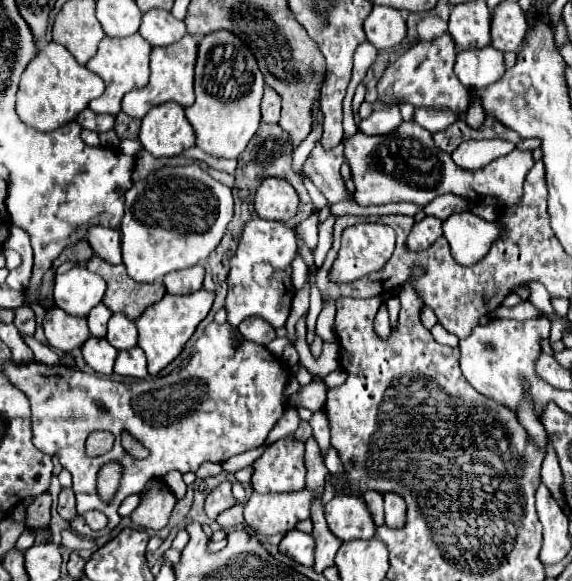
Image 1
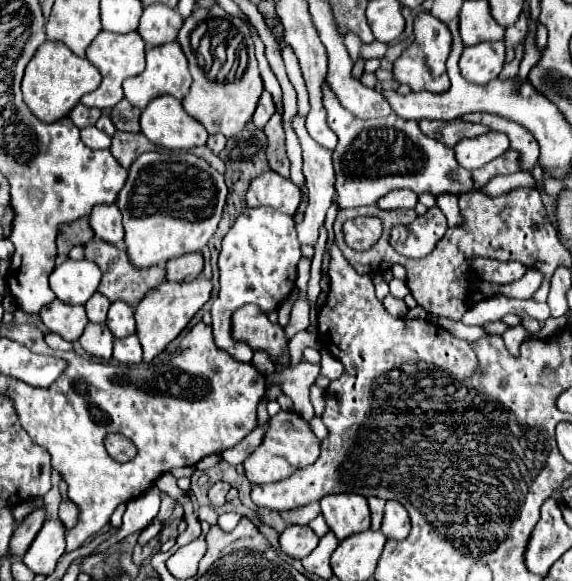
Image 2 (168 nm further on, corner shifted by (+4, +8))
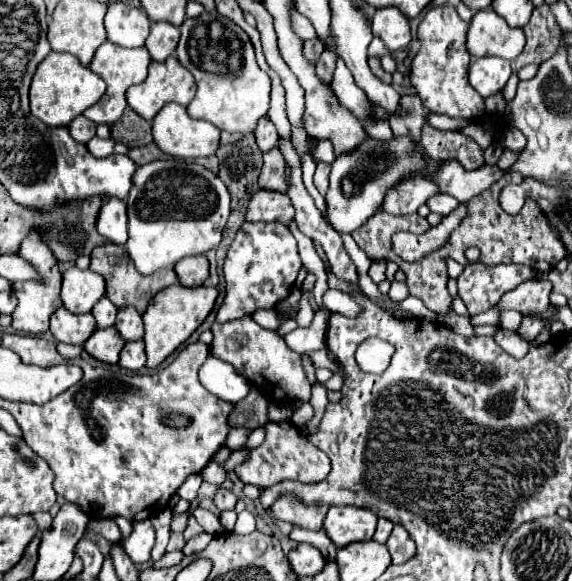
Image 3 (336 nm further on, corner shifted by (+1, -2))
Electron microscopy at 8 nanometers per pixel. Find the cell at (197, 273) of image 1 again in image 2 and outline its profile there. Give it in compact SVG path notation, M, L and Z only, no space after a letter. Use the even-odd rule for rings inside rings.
M200 251L196 253L188 253L188 255L182 255L178 259L170 259L166 263L166 279L170 281L194 281L204 269L204 257Z

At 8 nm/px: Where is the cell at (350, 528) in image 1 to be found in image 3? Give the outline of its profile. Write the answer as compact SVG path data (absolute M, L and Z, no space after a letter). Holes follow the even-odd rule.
M329 507L323 529L337 547L355 541L369 541L375 533L377 515L361 507Z

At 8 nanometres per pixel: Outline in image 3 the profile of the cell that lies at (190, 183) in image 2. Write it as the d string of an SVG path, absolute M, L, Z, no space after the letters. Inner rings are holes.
M179 159L151 161L141 165L133 175L127 215L129 257L139 273L151 275L163 267L173 267L185 257L203 255L221 243L221 231L229 217L229 191L225 183L203 165Z

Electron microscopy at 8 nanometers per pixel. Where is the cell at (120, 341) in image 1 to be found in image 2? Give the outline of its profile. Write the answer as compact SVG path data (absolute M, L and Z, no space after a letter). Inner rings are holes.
M114 301L110 305L110 311L108 311L108 319L106 319L106 325L110 327L110 331L114 333L116 339L122 339L122 337L128 337L134 333L134 309L122 301Z

